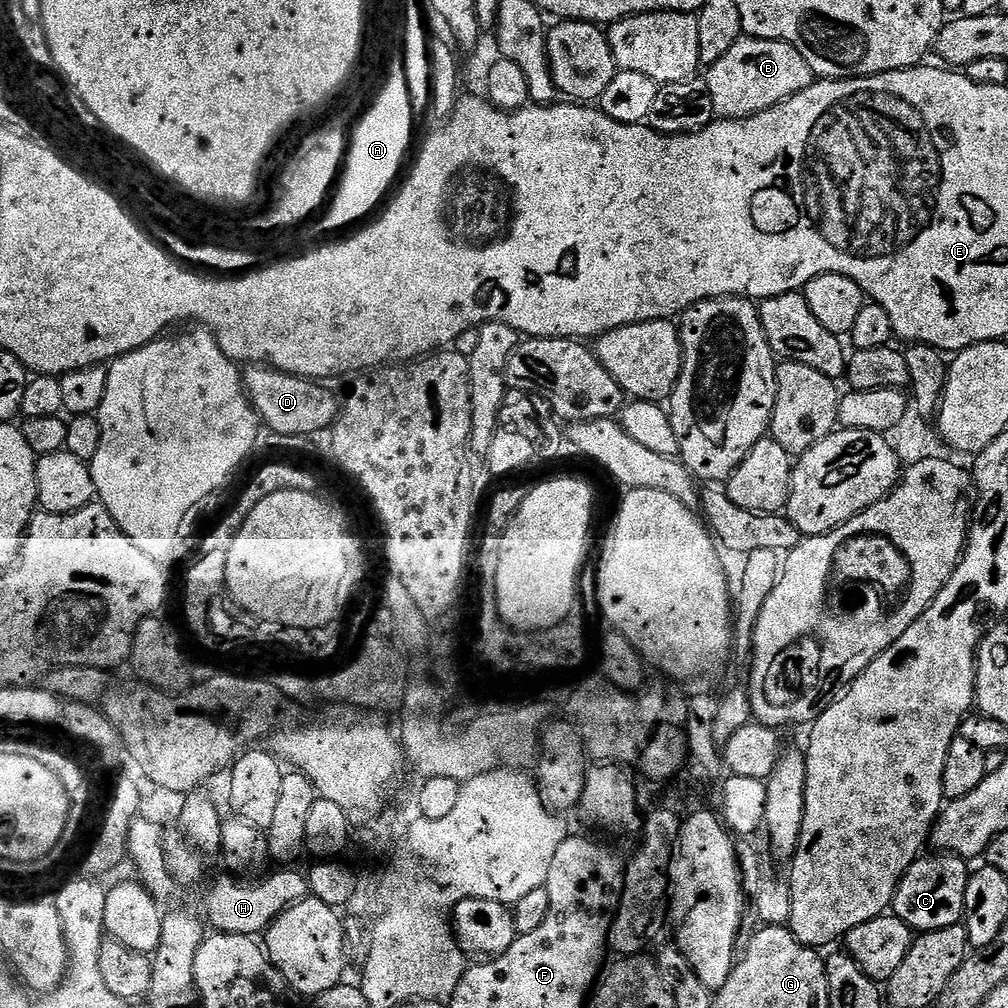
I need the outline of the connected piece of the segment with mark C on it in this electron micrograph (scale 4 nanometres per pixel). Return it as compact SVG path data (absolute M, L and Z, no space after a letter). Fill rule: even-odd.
M959 854L921 855L901 878L900 885L892 895L891 911L902 922L909 924L917 933L942 930L964 919L966 888L970 877L969 861Z

